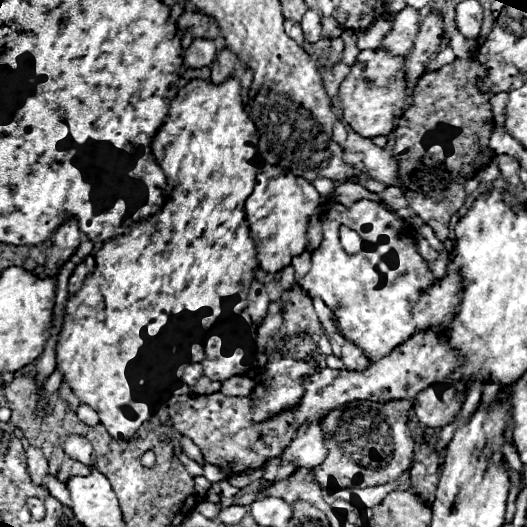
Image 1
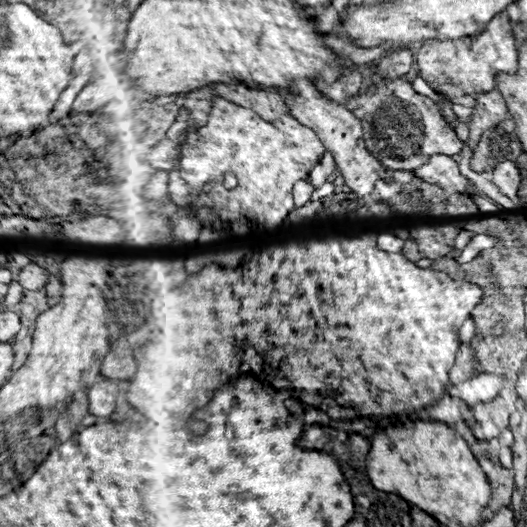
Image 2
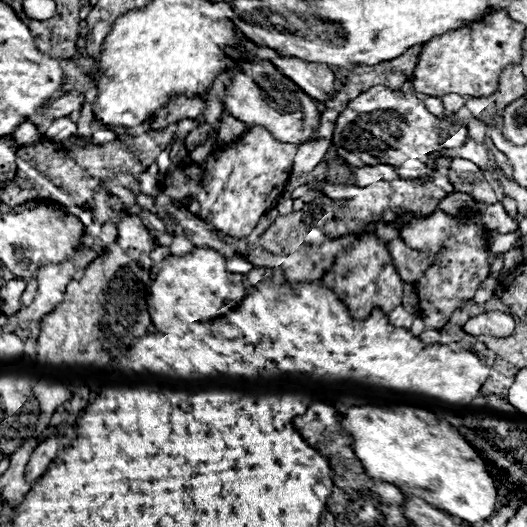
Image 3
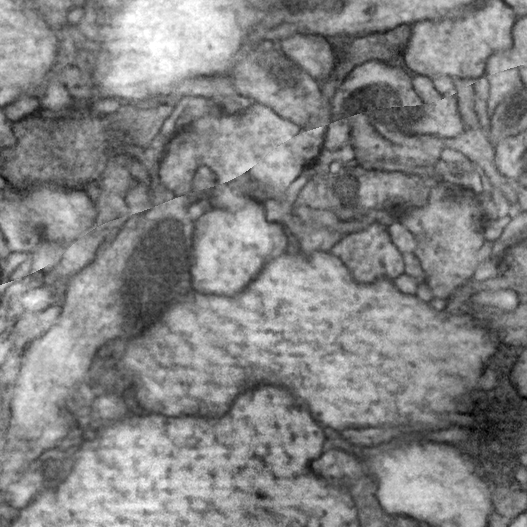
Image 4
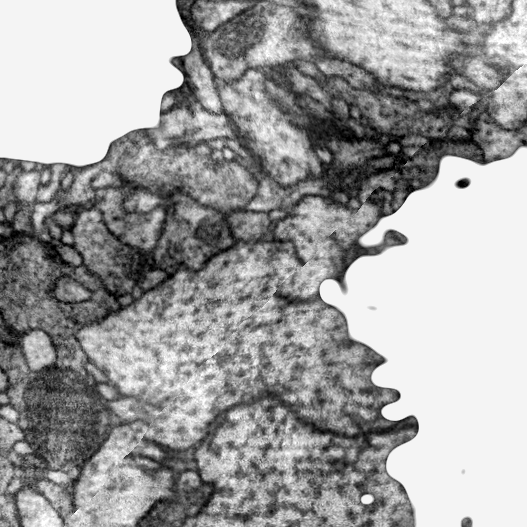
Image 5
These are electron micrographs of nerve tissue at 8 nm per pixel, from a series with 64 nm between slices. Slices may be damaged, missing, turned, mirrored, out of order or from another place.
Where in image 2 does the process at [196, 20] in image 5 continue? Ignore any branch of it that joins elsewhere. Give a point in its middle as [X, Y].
[349, 86]

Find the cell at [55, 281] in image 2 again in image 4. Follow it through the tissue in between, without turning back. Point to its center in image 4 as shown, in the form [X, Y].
[49, 317]

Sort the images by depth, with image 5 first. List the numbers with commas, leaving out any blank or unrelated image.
5, 3, 4, 1, 2

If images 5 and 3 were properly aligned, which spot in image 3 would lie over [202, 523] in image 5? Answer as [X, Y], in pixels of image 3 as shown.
[299, 456]

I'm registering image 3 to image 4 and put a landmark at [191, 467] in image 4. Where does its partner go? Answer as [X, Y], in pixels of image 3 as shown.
[190, 431]

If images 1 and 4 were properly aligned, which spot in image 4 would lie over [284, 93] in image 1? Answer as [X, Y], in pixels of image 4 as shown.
[117, 298]

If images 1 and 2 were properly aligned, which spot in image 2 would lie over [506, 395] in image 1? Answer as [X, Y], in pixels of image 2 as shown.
[302, 11]

